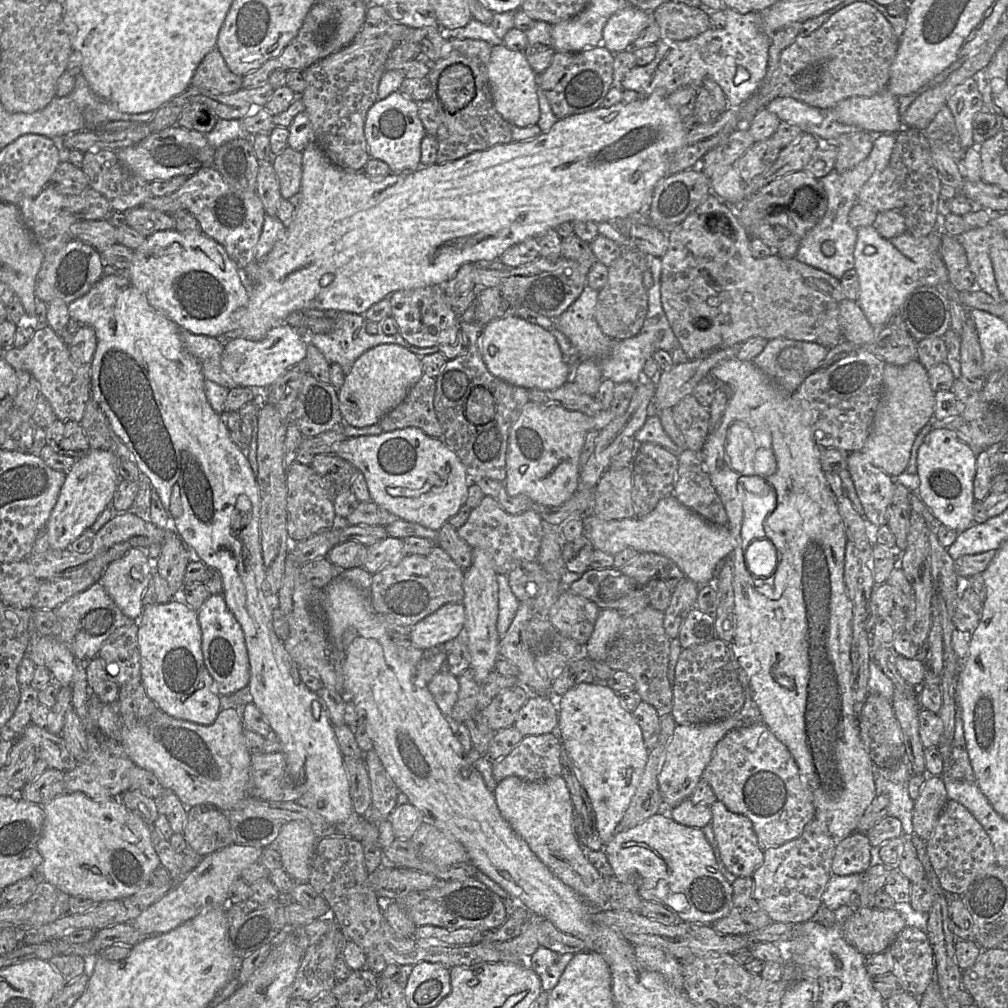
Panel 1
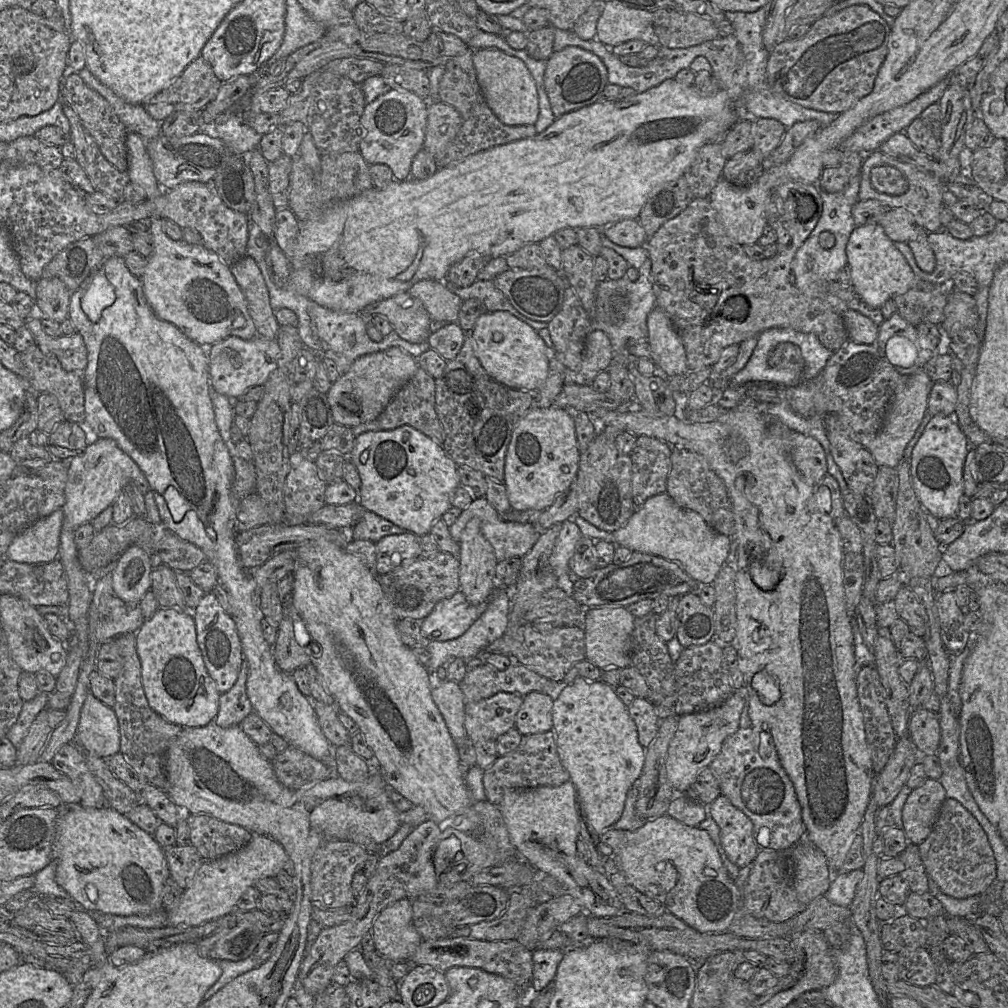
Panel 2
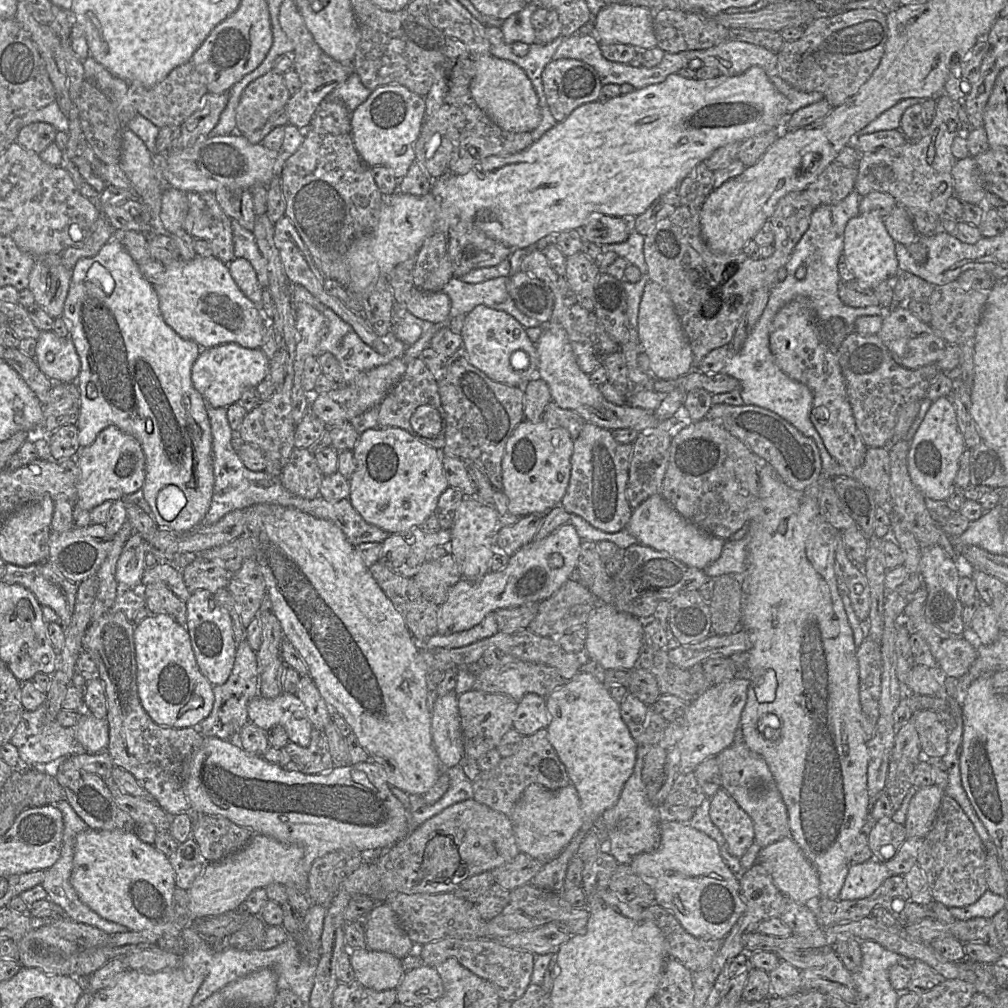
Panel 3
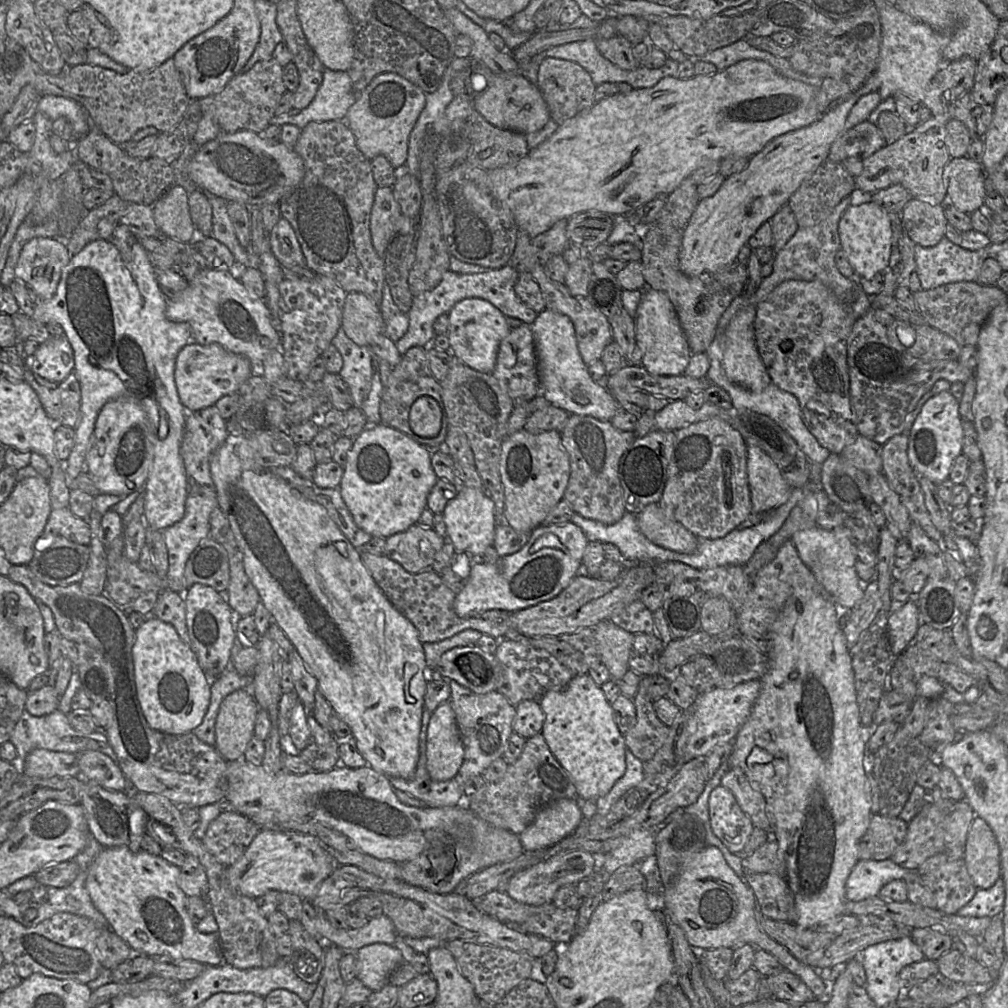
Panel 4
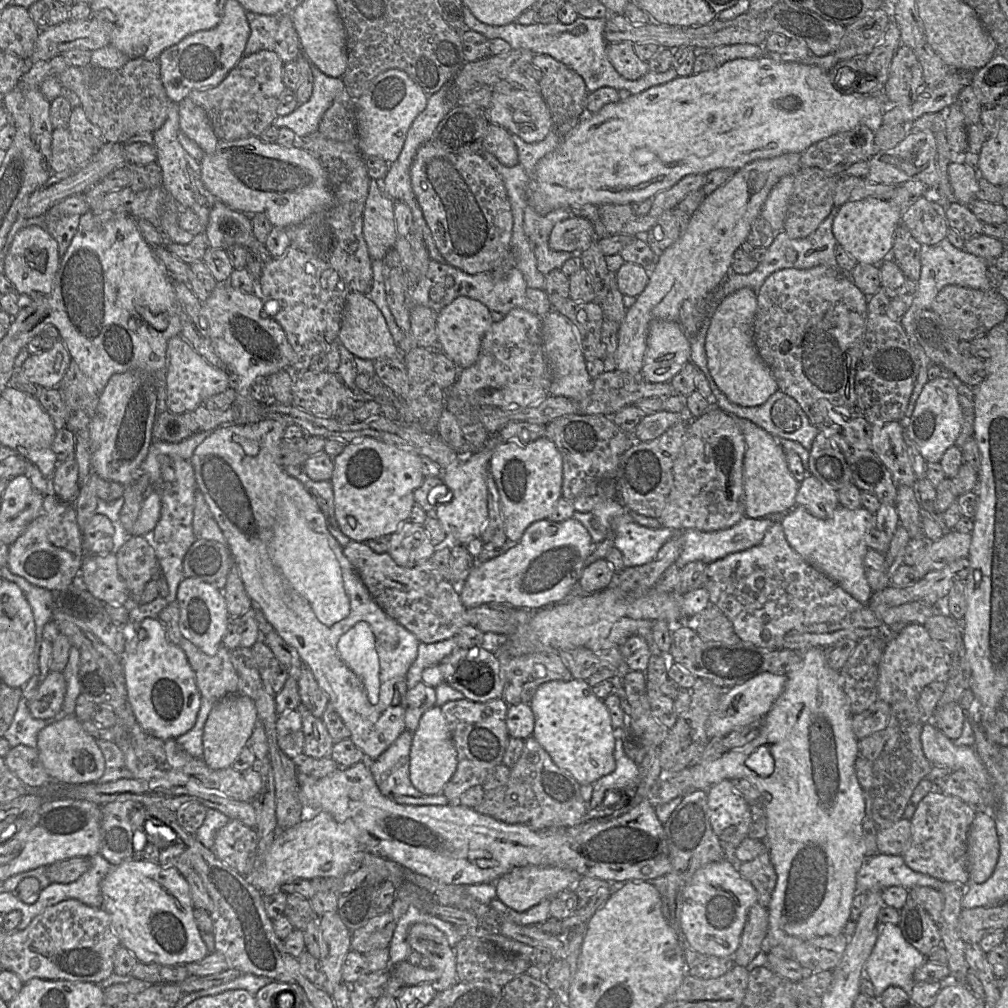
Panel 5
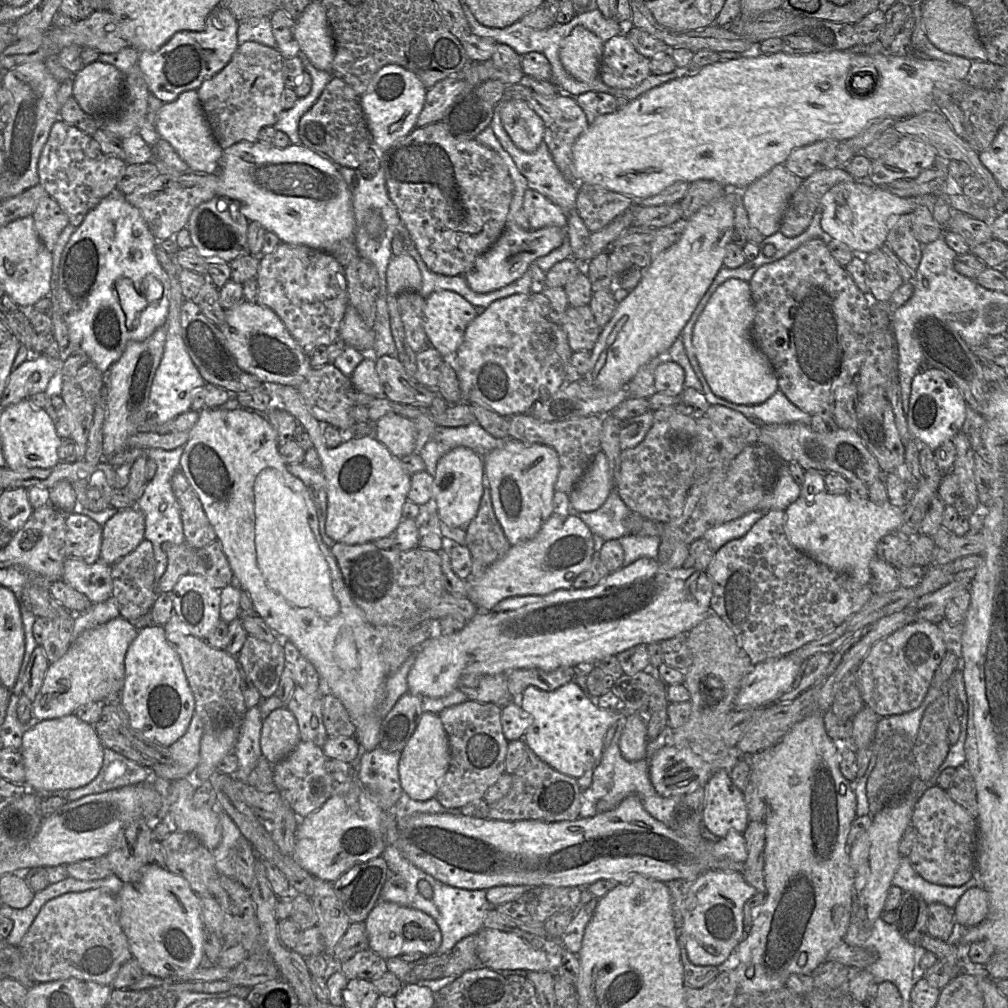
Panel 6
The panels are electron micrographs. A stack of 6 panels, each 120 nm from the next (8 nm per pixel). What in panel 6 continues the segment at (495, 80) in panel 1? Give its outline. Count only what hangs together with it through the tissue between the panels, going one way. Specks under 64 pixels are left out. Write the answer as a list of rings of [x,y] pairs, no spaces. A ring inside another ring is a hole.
[[[501,100],[502,125],[514,144],[526,152],[534,152],[544,136],[544,122],[527,100]]]

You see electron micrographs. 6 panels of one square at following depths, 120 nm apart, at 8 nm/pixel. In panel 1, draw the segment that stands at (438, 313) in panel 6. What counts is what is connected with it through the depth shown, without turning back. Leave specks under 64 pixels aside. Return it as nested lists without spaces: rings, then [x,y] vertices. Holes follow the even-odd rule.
[[[506,316],[500,319],[496,319],[496,320],[490,321],[483,327],[483,331],[481,335],[481,355],[482,355],[482,359],[488,371],[493,376],[495,376],[496,378],[508,384],[522,387],[527,390],[539,389],[542,391],[550,391],[550,390],[554,390],[556,388],[561,387],[563,384],[569,381],[570,369],[569,369],[569,366],[563,360],[563,355],[562,355],[562,352],[560,350],[559,344],[557,343],[555,336],[550,331],[547,331],[538,325],[529,323],[525,319],[518,317],[518,316]]]

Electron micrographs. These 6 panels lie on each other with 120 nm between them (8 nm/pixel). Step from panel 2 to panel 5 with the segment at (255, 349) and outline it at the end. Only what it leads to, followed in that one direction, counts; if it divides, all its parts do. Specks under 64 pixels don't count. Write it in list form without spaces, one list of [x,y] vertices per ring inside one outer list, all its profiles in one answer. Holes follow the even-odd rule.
[[[180,335],[169,339],[165,363],[166,410],[173,414],[193,411],[203,402],[231,386],[227,370],[219,369],[207,362]]]

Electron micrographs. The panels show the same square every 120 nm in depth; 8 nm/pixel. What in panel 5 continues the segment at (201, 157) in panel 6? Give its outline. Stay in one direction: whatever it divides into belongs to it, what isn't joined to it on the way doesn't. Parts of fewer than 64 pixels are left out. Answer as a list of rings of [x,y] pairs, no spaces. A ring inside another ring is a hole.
[[[187,96],[178,104],[178,112],[181,132],[195,141],[205,154],[213,153],[220,140],[204,109]]]

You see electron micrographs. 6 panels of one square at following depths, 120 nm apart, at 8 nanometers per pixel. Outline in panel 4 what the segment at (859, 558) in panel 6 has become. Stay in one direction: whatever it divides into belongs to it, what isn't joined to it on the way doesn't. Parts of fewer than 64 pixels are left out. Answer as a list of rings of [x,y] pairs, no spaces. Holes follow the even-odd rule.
[[[816,525],[799,530],[791,536],[791,541],[803,563],[812,571],[818,582],[832,596],[837,607],[852,609],[864,595],[864,583],[855,570],[856,544],[849,531],[842,525],[833,530],[826,530]]]

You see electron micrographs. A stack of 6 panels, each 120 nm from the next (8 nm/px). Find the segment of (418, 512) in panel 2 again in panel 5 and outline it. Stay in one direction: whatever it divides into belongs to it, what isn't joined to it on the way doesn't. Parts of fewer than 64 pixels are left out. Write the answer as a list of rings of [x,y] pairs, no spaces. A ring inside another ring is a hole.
[[[365,437],[346,444],[344,450],[333,458],[331,484],[334,494],[335,517],[342,533],[354,542],[368,542],[382,536],[391,536],[409,520],[415,506],[414,491],[424,480],[421,456],[384,443],[373,437]]]

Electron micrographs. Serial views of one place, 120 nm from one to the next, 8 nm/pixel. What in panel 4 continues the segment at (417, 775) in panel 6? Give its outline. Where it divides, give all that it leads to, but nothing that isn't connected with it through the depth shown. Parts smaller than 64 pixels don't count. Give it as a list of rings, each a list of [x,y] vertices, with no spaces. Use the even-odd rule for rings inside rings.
[[[448,701],[431,713],[426,739],[426,768],[435,781],[454,778],[463,761],[463,744]]]

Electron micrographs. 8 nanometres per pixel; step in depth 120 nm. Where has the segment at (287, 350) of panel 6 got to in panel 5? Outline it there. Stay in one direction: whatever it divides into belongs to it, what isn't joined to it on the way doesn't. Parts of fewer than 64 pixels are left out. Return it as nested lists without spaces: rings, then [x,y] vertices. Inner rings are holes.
[[[228,282],[218,283],[211,295],[201,302],[201,316],[208,323],[207,333],[212,347],[225,364],[236,391],[235,424],[245,425],[266,419],[266,404],[251,396],[251,386],[257,377],[268,377],[280,370],[292,370],[295,354],[283,328],[264,311],[262,300],[256,294],[247,294]]]

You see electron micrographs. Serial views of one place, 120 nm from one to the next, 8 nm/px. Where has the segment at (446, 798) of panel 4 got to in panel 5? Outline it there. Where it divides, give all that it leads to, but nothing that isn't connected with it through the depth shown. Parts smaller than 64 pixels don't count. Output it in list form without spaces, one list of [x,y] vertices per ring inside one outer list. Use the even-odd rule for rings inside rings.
[[[404,730],[377,758],[369,761],[369,769],[380,792],[392,798],[396,795],[407,795],[413,797],[429,796],[423,795],[414,787],[409,778],[410,748],[413,738],[413,731]]]

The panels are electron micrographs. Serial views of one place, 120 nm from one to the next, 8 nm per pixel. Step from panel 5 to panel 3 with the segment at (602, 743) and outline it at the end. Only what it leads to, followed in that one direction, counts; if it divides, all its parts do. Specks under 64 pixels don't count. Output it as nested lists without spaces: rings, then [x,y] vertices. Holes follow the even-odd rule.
[[[578,672],[545,698],[550,714],[550,724],[546,728],[548,740],[578,792],[584,821],[569,844],[549,860],[530,884],[546,891],[561,892],[570,860],[593,829],[595,819],[616,804],[624,784],[632,775],[638,744],[621,717],[620,704],[612,698],[608,687],[590,673]]]

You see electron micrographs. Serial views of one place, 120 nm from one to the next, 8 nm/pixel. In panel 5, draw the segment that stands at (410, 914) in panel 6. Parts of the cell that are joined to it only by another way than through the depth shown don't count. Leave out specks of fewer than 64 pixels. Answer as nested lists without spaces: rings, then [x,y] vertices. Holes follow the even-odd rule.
[[[416,923],[408,931],[407,941],[413,951],[432,961],[433,967],[440,971],[436,990],[443,991],[459,981],[456,973],[455,950],[450,946],[445,934],[435,926]]]

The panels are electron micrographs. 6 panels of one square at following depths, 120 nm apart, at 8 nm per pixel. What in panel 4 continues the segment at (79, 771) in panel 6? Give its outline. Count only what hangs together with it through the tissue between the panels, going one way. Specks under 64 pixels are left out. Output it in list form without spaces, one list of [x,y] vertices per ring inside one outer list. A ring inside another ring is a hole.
[[[86,750],[76,755],[80,772],[75,777],[85,782],[95,782],[114,791],[133,792],[118,764],[109,756],[95,750]]]

